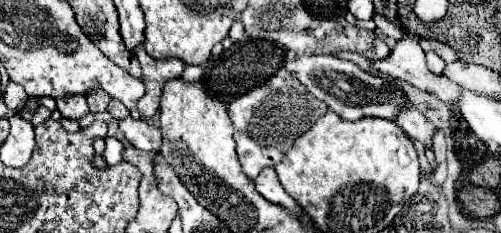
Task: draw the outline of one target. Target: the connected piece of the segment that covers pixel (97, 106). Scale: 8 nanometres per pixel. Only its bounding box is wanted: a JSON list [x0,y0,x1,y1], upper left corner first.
[85,89,111,113]

